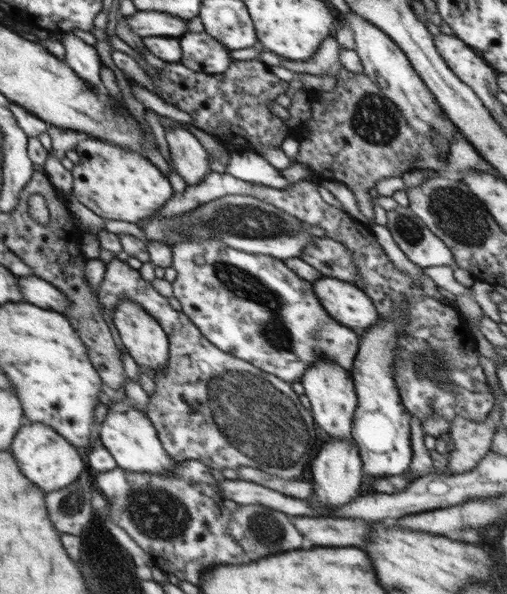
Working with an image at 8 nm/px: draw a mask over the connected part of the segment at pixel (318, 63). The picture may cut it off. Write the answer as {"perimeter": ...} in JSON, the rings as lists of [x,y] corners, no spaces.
{"perimeter":[[[334,38],[324,39],[320,43],[320,49],[312,59],[308,61],[290,61],[284,59],[281,66],[292,70],[295,74],[310,74],[323,76],[324,74],[337,75],[342,71],[339,60],[340,45]]]}

